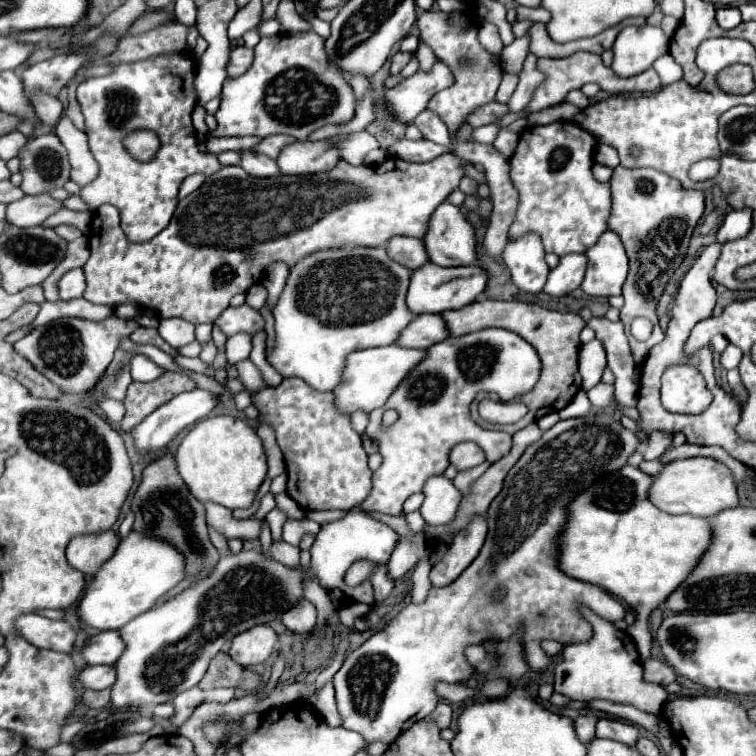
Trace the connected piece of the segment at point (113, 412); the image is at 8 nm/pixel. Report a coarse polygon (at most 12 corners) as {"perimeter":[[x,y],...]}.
{"perimeter":[[103,398],[99,408],[107,420],[119,424],[125,414],[123,404]]}

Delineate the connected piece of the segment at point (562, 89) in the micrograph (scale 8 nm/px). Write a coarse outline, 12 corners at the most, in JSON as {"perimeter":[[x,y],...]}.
{"perimeter":[[593,52],[539,58],[545,80],[527,114],[561,104],[587,82],[609,94],[655,92],[653,68],[621,78]]}

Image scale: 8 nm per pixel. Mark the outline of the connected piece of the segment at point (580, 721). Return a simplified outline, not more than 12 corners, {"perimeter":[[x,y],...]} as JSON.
{"perimeter":[[595,716],[575,720],[577,738],[583,744],[595,738]]}

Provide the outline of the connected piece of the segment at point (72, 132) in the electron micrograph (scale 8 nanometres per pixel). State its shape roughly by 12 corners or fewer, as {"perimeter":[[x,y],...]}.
{"perimeter":[[69,118],[55,134],[69,152],[71,180],[79,186],[98,174],[87,134]]}

